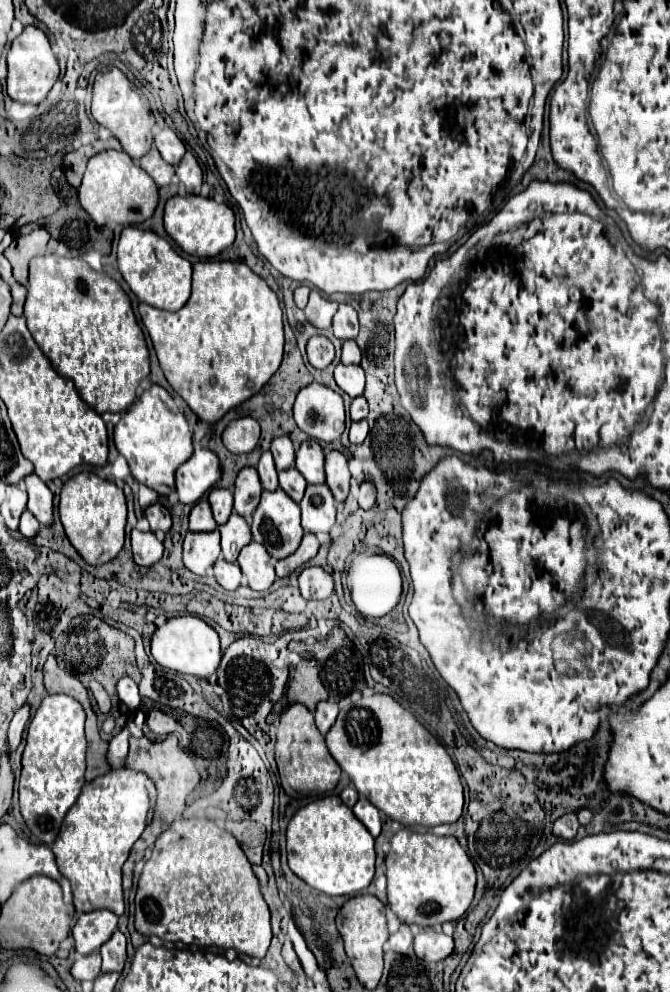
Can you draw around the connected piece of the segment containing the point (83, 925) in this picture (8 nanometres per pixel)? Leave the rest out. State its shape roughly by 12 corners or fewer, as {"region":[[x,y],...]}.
{"region":[[111,910],[81,914],[73,926],[75,950],[97,952],[119,918]]}

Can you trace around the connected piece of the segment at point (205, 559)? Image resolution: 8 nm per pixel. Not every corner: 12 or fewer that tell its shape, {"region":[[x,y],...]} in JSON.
{"region":[[187,532],[183,564],[203,576],[221,554],[219,532]]}

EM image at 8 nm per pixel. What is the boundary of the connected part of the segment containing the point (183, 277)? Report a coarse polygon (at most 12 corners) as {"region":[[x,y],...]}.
{"region":[[127,226],[117,262],[141,302],[169,312],[191,294],[191,262]]}

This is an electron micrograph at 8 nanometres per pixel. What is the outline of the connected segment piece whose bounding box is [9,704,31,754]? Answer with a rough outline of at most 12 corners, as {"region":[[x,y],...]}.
{"region":[[31,706],[15,712],[9,726],[9,752],[15,752],[25,730]]}

